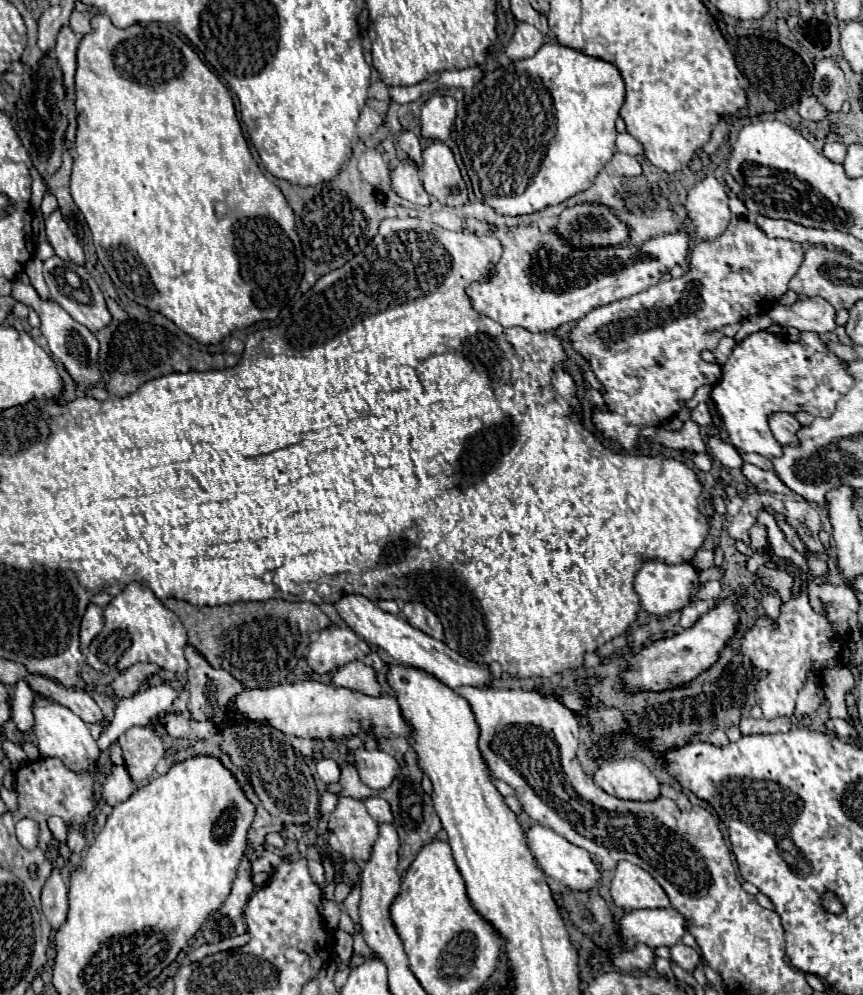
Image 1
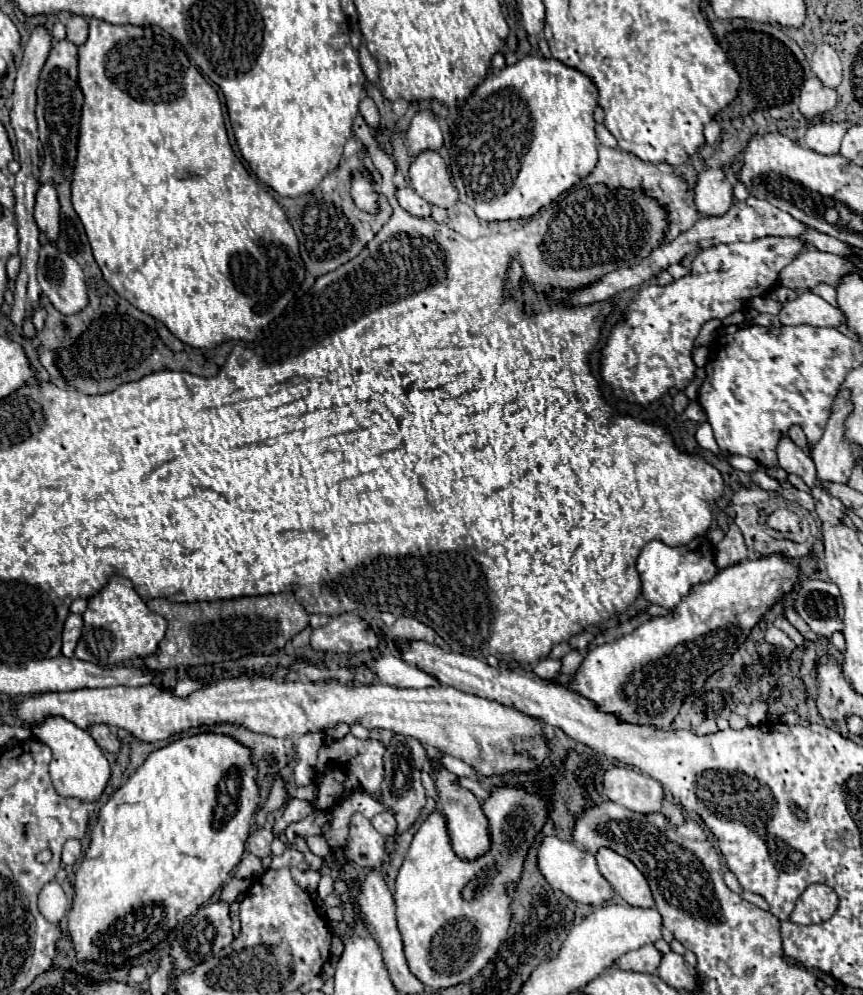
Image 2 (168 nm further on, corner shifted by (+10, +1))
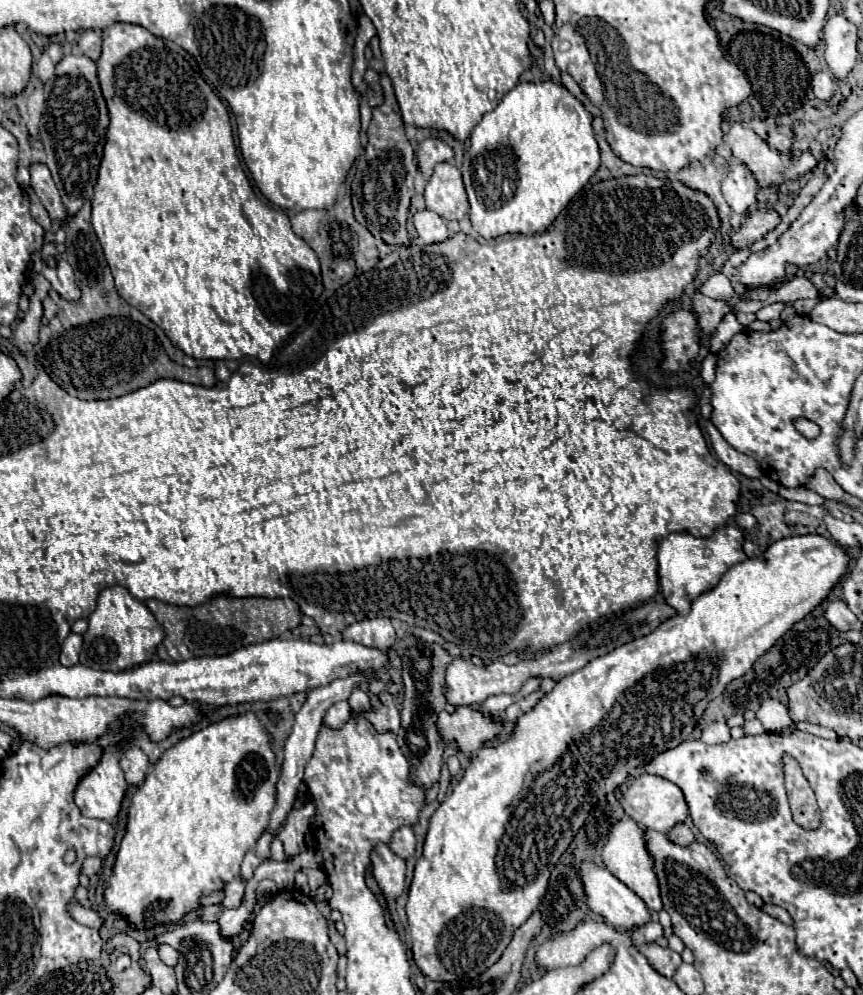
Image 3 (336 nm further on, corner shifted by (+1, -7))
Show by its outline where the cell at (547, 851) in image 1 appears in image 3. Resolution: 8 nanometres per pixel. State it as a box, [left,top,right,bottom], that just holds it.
[582,861,650,931]

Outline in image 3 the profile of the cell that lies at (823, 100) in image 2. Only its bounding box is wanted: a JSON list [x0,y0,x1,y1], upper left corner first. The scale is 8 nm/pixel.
[812,73,834,99]

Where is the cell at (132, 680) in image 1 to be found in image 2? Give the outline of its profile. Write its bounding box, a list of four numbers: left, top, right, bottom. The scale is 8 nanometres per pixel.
[143,593,309,671]

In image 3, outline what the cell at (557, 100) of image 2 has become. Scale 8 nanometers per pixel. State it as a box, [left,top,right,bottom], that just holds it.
[462,83,600,239]

